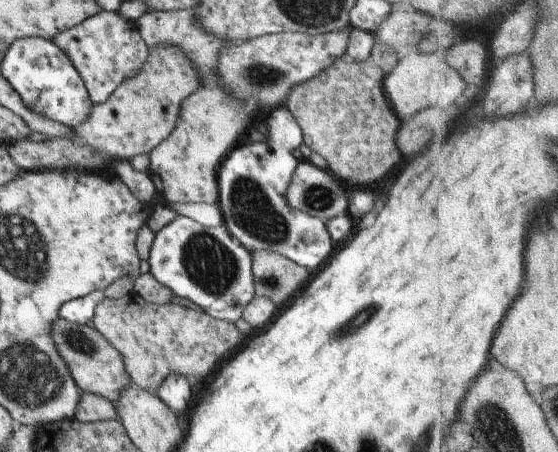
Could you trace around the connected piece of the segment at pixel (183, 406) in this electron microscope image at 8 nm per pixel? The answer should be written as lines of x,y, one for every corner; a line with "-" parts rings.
171,375
159,386
155,394
175,415
181,416
191,406
191,390
190,383
183,376

